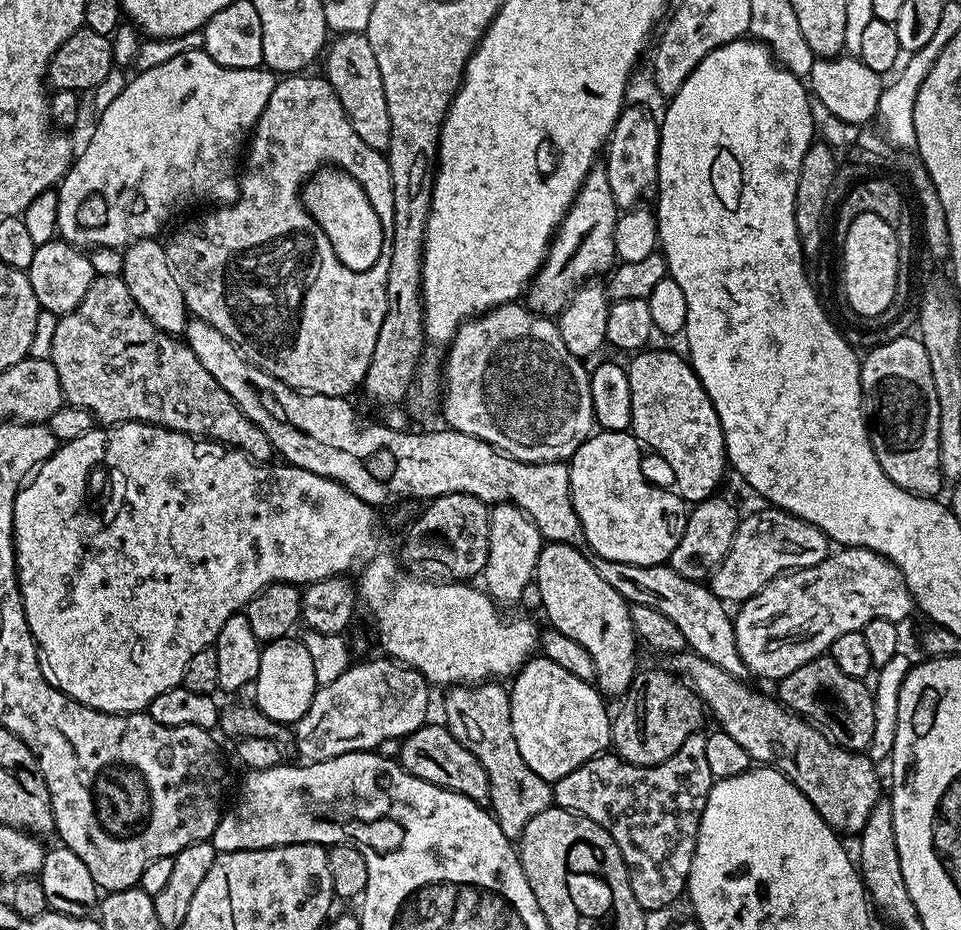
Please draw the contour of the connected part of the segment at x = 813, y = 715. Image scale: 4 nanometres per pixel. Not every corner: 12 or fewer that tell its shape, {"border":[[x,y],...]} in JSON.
{"border":[[831,655],[778,682],[778,700],[853,754],[874,735],[873,689]]}

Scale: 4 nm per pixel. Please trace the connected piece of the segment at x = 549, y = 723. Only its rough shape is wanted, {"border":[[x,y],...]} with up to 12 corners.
{"border":[[542,654],[510,684],[522,762],[555,782],[607,753],[612,716]]}

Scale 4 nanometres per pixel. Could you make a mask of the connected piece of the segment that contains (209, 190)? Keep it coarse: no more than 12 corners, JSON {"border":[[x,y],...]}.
{"border":[[189,50],[109,102],[59,239],[123,250],[232,204],[277,77]]}

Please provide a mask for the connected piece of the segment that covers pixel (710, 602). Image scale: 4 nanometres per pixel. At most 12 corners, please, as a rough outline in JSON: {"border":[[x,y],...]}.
{"border":[[597,559],[629,605],[651,606],[685,645],[739,678],[733,617],[707,583],[667,563]]}

